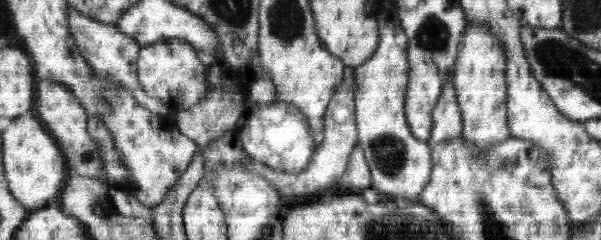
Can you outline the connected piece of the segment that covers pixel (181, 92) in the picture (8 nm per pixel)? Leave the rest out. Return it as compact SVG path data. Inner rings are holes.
M169 39L140 47L136 63L138 79L145 92L169 107L175 106L178 111L191 108L207 94L209 82L206 79L206 68L196 50L186 40Z

